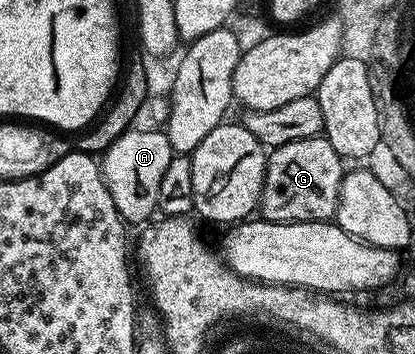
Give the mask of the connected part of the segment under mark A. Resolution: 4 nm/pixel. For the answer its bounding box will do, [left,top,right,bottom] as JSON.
[100,127,175,225]

